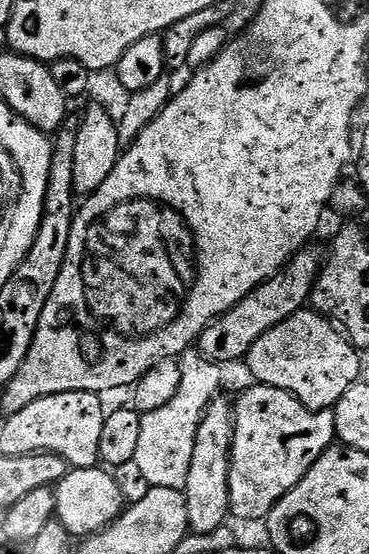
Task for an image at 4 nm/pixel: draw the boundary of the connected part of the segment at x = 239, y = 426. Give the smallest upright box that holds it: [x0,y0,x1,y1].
[229,385,336,520]

